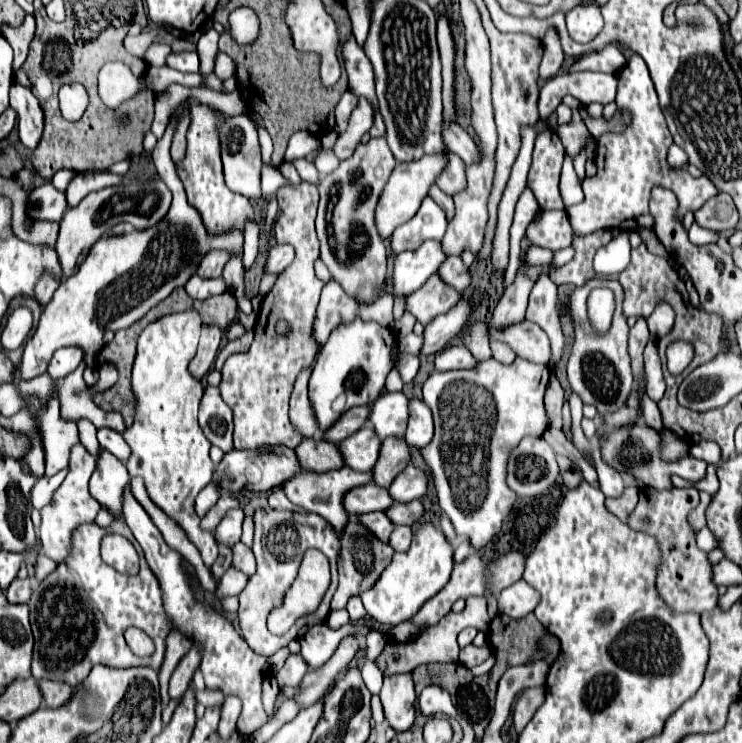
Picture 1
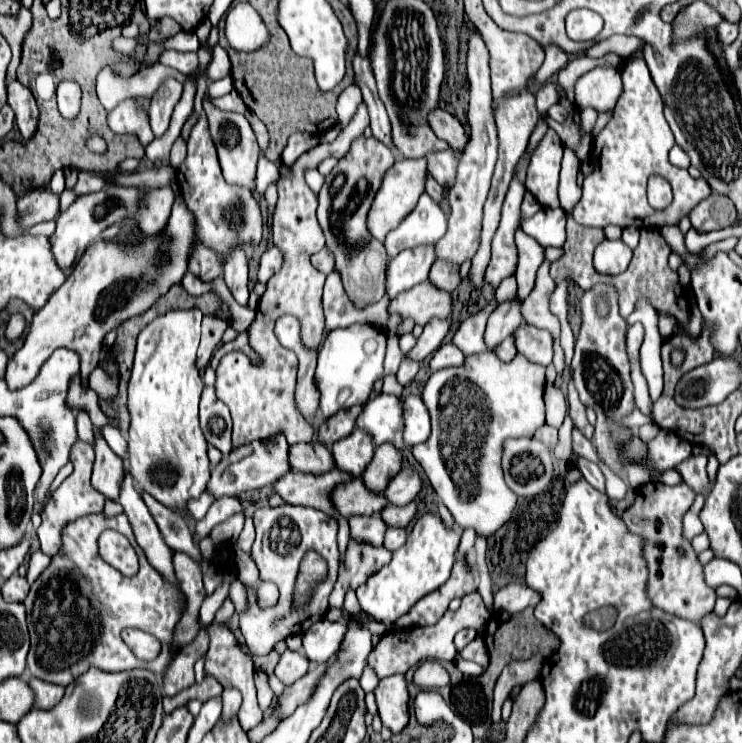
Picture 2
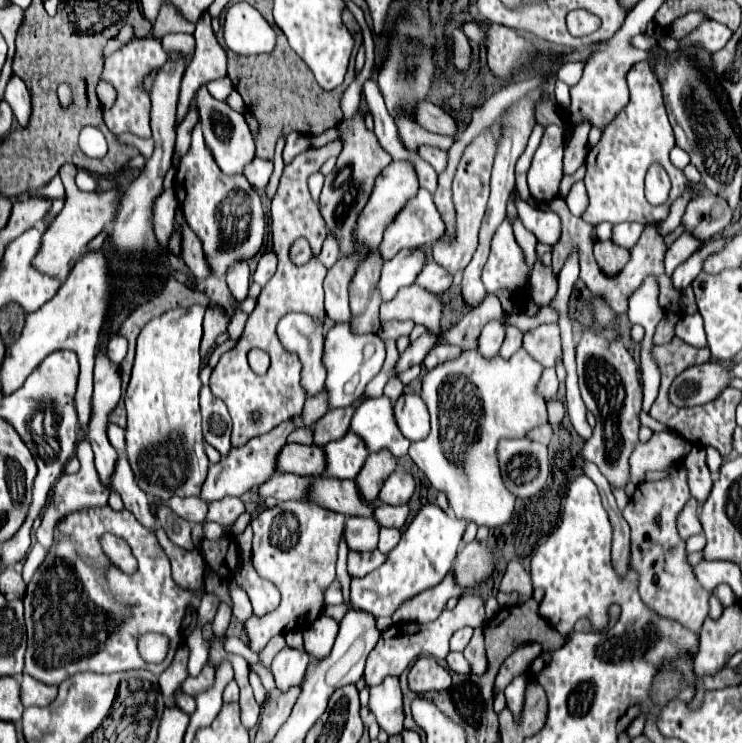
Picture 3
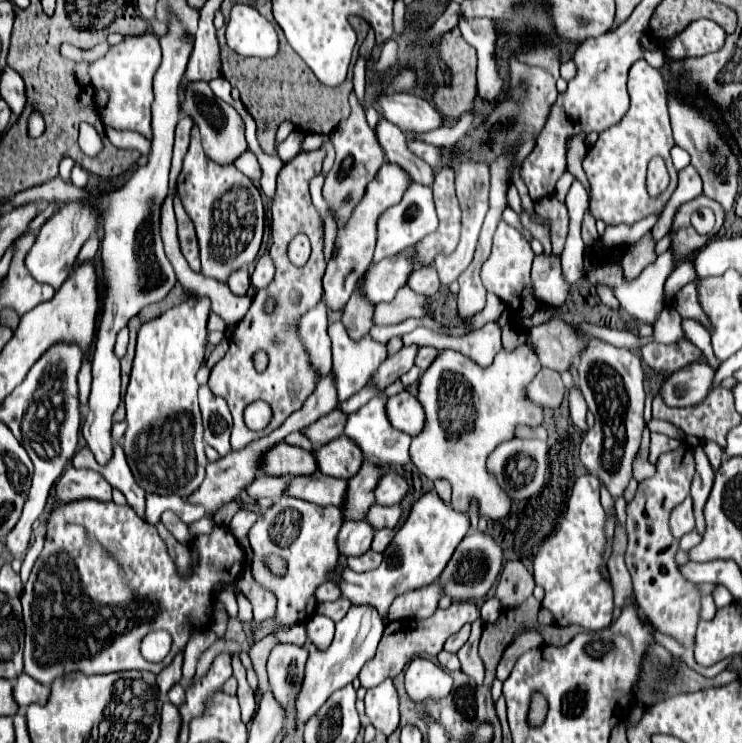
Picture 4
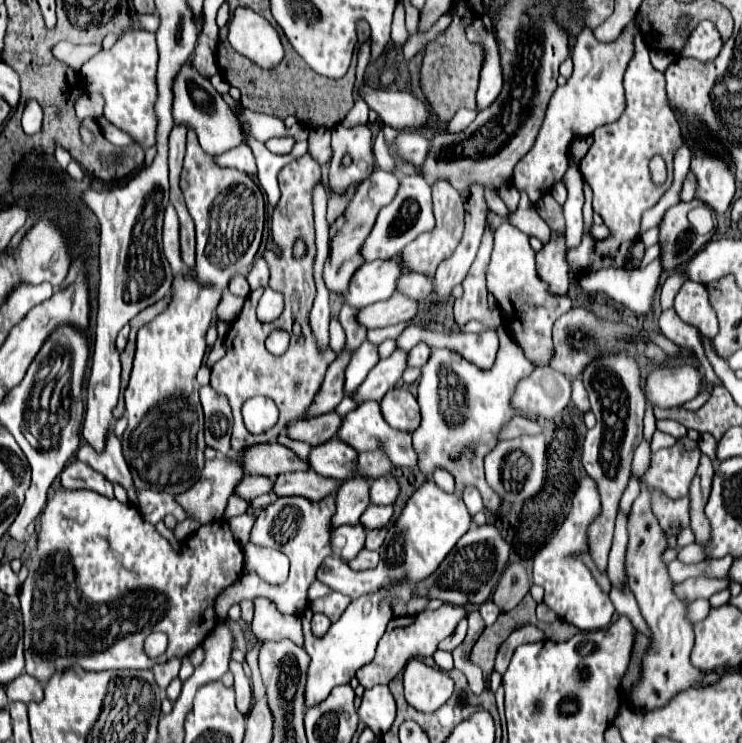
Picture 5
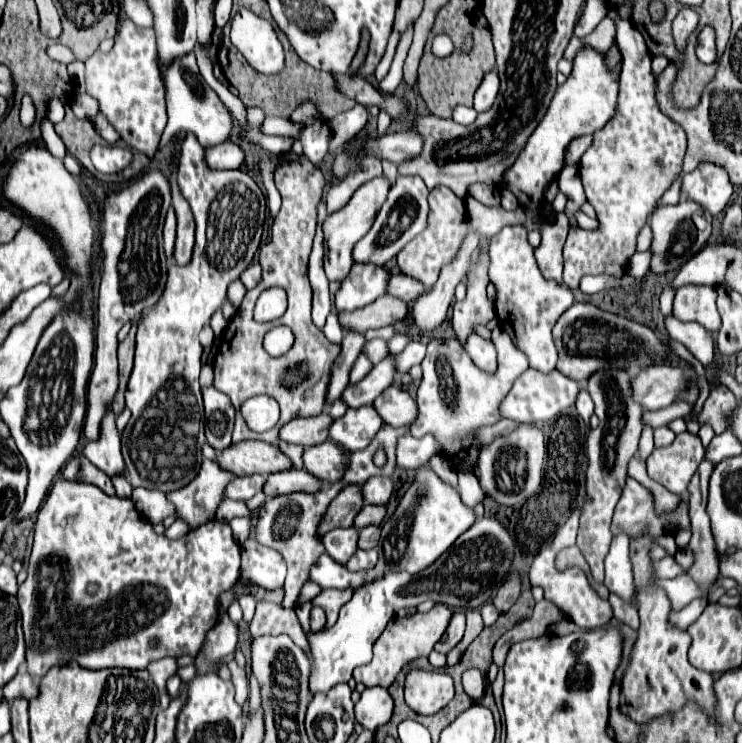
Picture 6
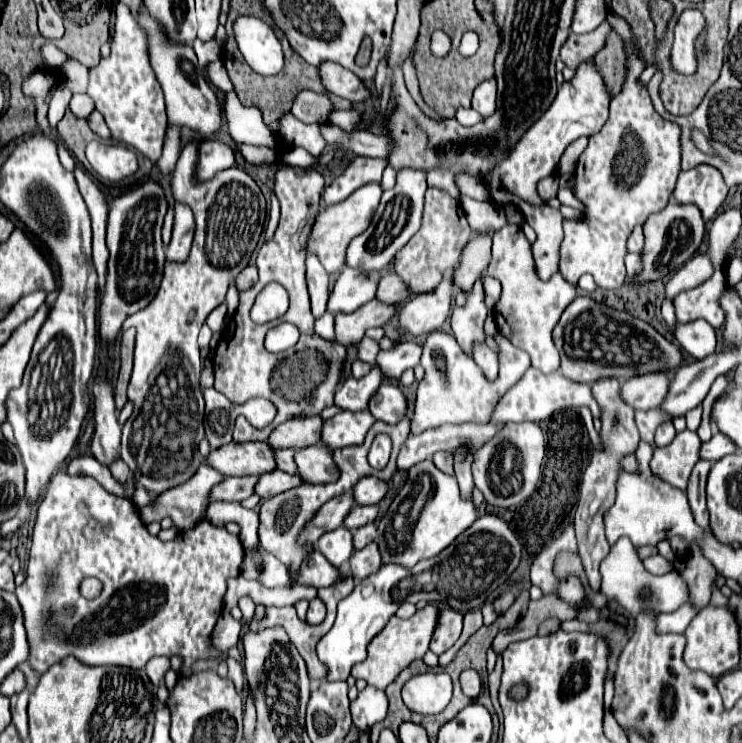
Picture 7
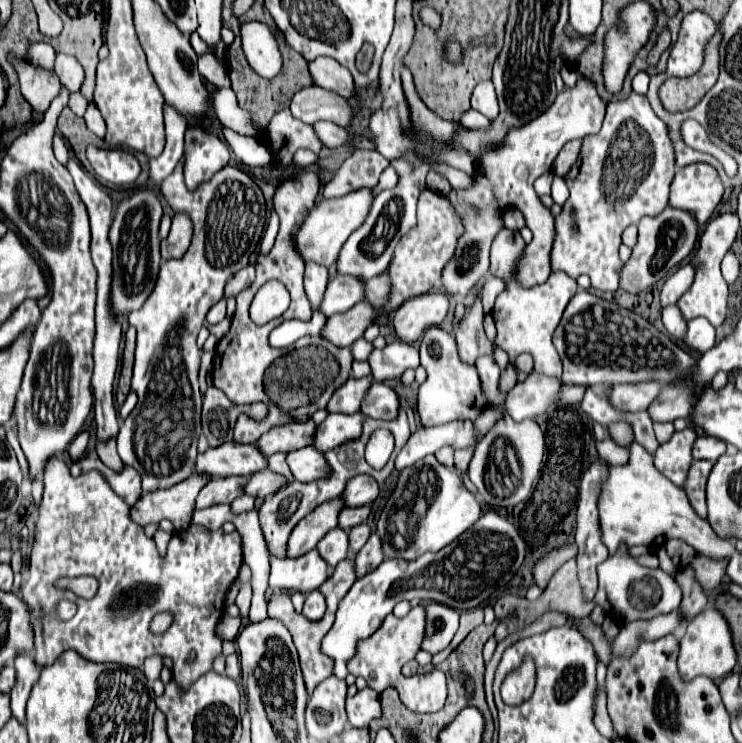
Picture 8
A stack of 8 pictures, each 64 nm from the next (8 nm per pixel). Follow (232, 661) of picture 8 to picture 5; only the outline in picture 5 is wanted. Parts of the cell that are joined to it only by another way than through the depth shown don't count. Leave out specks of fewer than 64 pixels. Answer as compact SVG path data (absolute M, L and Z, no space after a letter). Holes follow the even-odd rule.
M232 660L232 666L230 666L230 672L236 678L236 706L244 716L248 716L248 712L252 708L252 686L250 686L250 680L246 678L242 664L238 664L234 660Z

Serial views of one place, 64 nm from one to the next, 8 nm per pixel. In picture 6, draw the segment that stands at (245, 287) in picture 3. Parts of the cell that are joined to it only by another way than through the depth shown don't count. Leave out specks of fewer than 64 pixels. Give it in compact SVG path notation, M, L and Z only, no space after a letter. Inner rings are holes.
M237 279L236 282L232 282L228 287L228 298L234 302L234 304L240 304L240 300L244 298L246 294L246 288L244 284L240 282L240 279Z

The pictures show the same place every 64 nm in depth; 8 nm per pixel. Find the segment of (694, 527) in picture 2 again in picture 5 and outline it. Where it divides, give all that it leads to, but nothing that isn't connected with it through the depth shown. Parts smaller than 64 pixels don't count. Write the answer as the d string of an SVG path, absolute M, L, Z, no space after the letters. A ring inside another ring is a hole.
M652 490L652 510L656 512L660 526L668 536L678 536L690 526L690 498L668 500L660 492Z

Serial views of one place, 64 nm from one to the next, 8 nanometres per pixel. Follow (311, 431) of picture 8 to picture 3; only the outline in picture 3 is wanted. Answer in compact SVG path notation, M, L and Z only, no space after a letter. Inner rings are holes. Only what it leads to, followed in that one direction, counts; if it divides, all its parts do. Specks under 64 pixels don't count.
M354 406L350 408L340 408L340 410L330 410L328 414L324 414L314 428L314 442L316 446L326 446L332 440L340 440L348 434L348 426L352 420L352 414L356 412Z

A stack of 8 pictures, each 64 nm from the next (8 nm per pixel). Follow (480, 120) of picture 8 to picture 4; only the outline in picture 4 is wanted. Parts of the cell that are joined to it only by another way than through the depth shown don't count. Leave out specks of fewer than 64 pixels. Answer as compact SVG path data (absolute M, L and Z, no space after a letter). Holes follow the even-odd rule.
M464 114L456 126L446 126L444 130L436 130L428 134L416 134L414 138L420 142L434 144L438 148L452 148L452 144L456 144L468 132L470 124L472 124L472 114Z

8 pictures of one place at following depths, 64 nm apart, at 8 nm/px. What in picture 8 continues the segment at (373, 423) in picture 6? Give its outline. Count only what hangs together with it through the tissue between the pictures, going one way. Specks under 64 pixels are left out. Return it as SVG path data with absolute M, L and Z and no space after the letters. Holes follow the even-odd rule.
M356 412L352 416L348 416L348 414L328 414L328 418L316 430L314 446L320 452L328 452L328 450L340 446L340 442L360 438L362 424L364 424L364 414L360 414L360 412Z

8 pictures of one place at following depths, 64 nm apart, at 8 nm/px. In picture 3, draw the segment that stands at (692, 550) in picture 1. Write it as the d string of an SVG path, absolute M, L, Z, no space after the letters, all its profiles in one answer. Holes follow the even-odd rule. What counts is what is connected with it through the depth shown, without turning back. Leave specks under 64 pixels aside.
M672 466L672 474L666 480L642 482L628 506L622 510L624 520L632 530L630 564L640 572L640 596L648 608L656 614L672 618L690 630L700 630L704 618L708 616L708 600L712 592L702 588L692 564L688 562L688 552L684 540L678 536L676 518L690 498L686 484L686 474L682 466Z

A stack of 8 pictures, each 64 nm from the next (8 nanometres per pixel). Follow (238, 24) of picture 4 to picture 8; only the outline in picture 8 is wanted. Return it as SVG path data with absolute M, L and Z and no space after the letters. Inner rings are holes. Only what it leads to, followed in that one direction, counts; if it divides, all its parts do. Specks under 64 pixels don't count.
M244 22L240 26L242 48L248 64L262 78L274 78L282 68L282 56L278 50L278 42L270 28L262 22Z

